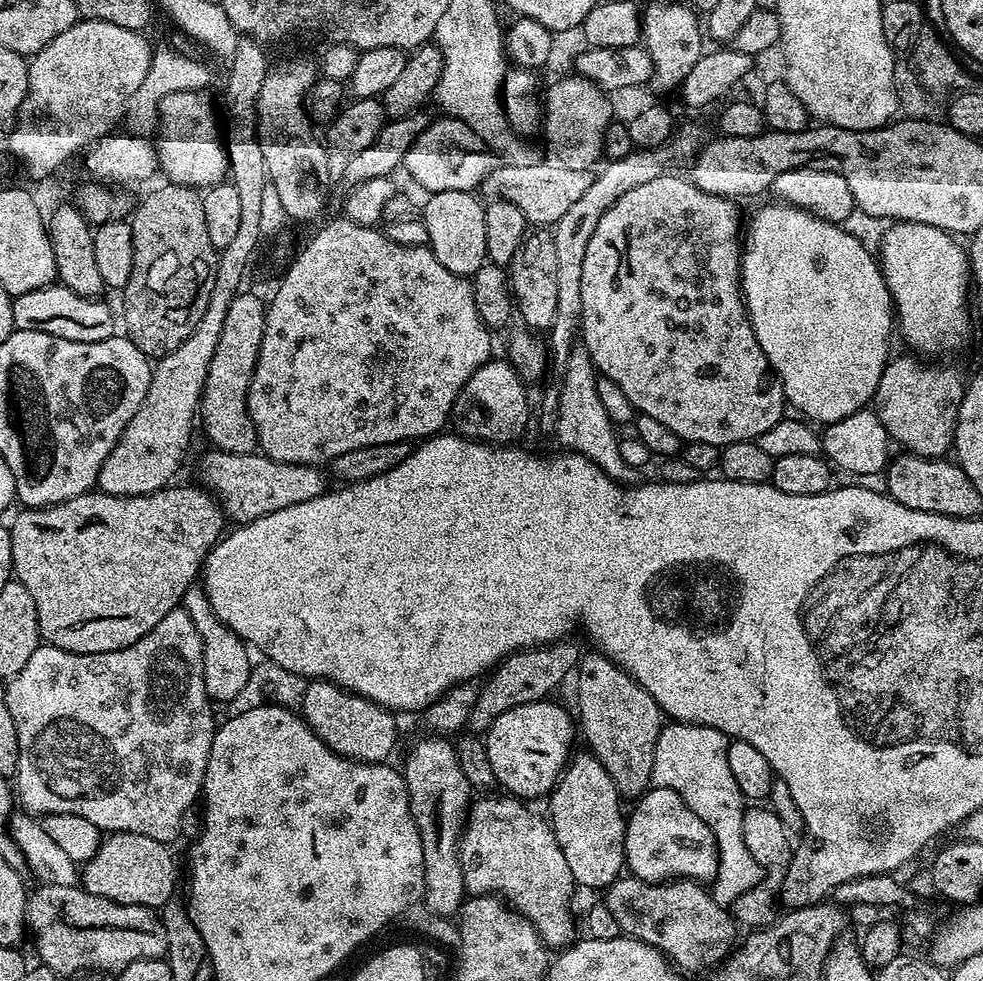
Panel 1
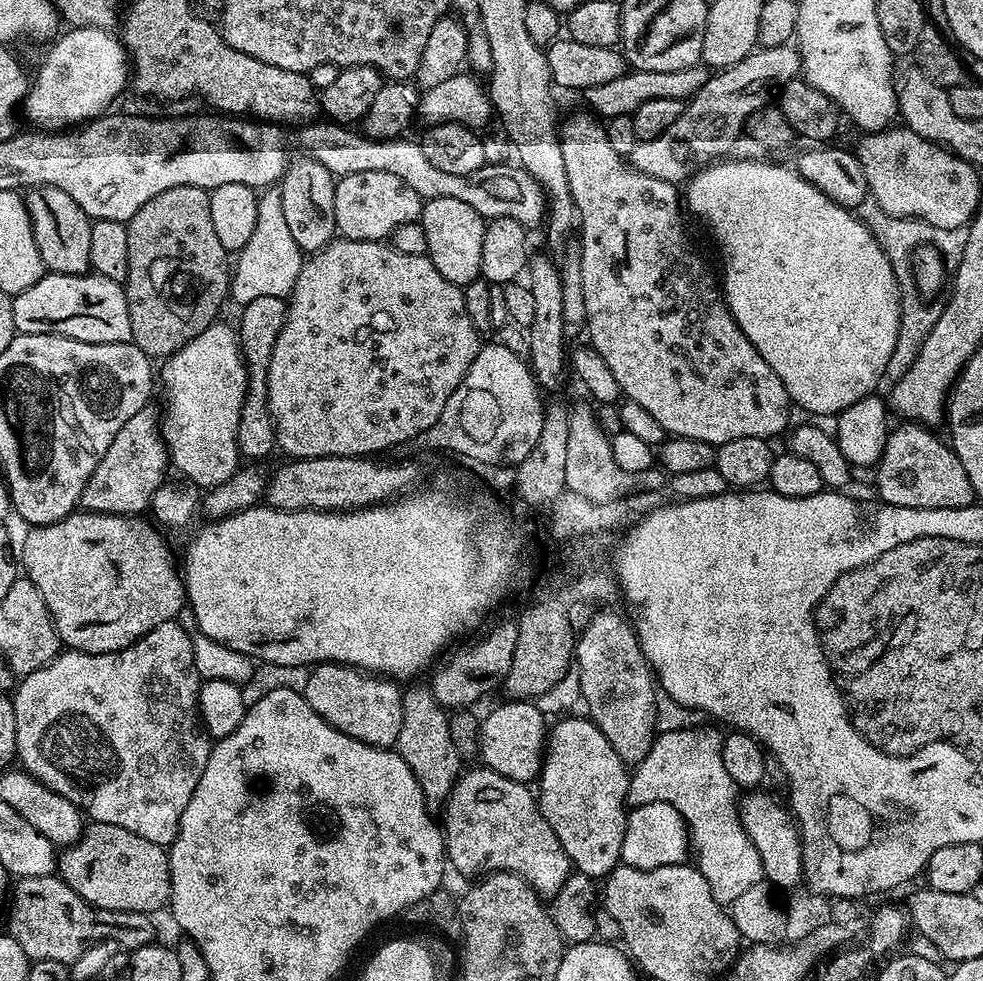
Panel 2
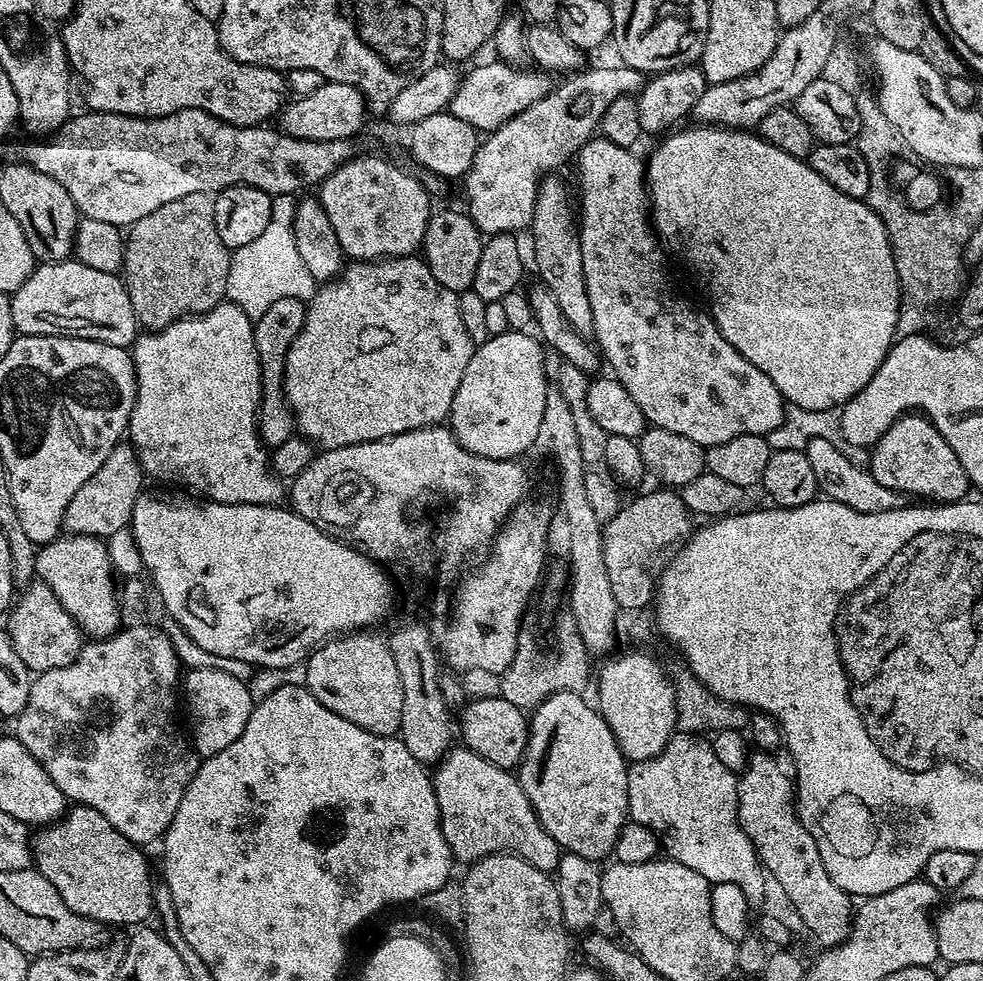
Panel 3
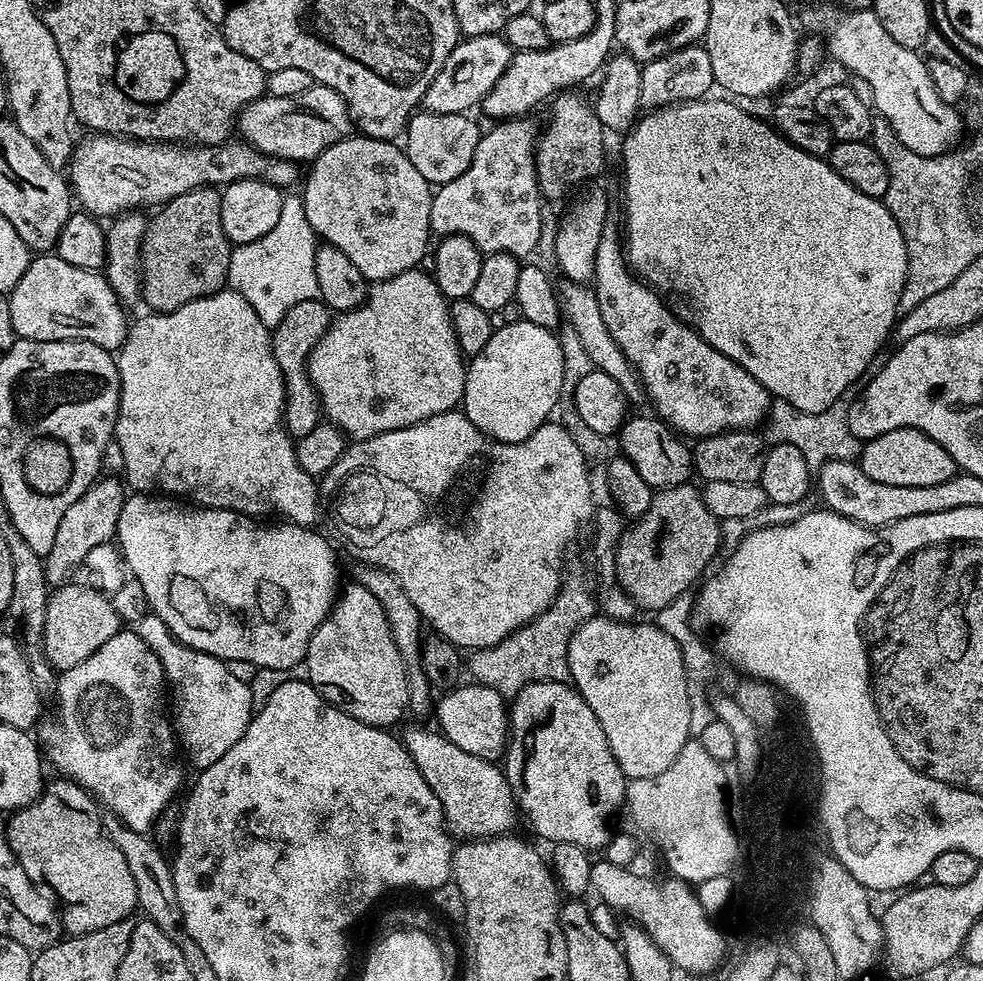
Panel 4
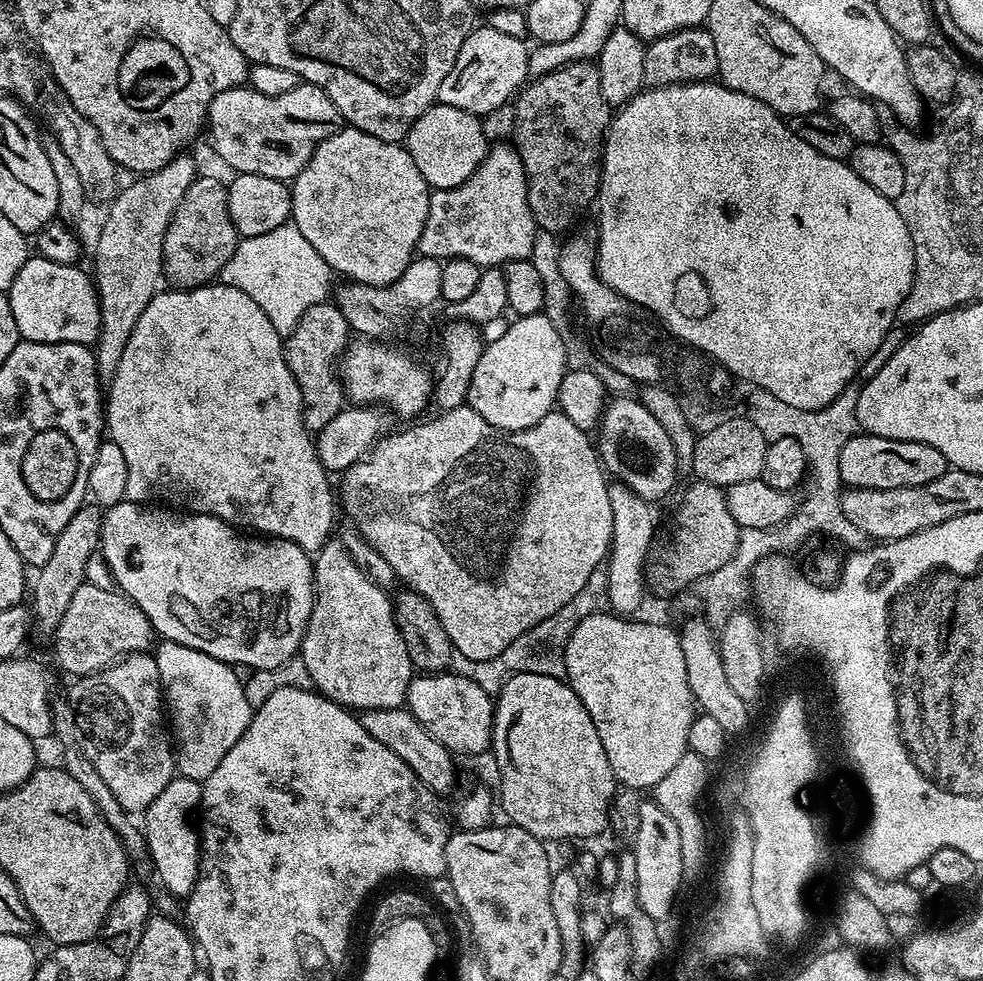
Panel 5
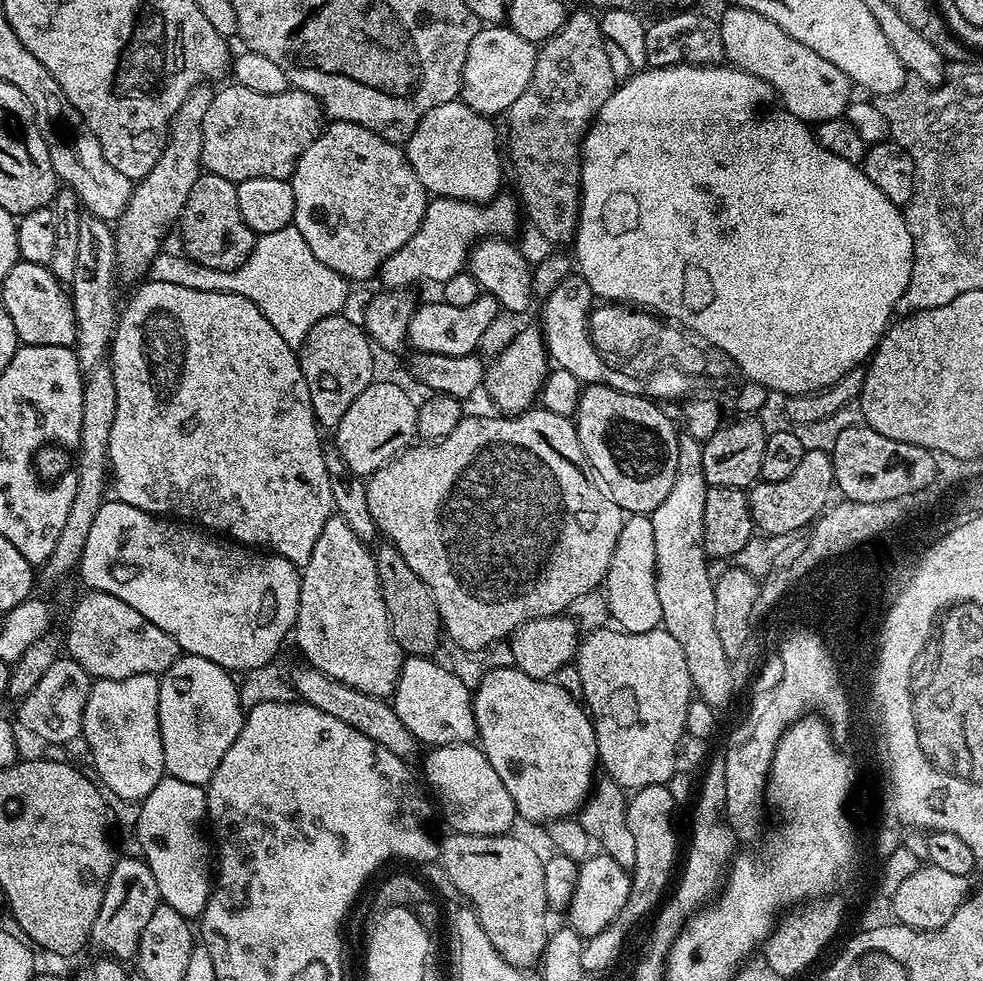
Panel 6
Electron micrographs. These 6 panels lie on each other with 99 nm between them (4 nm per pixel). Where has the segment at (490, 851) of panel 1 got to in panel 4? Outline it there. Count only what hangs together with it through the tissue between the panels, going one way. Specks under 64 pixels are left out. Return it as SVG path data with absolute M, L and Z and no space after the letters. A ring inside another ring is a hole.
M408 728L402 735L404 749L414 758L414 766L426 778L430 790L442 802L444 823L453 837L461 841L483 840L513 831L518 820L516 799L503 771L493 761L474 758L466 750L458 750L439 731L428 728Z

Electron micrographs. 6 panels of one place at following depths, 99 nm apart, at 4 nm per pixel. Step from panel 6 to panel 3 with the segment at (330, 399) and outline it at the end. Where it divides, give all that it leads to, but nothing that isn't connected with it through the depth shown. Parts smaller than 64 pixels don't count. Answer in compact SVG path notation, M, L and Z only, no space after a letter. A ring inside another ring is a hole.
M282 298L279 302L272 303L266 309L266 314L262 314L262 318L258 318L252 325L254 346L258 346L258 362L262 374L258 431L261 442L269 450L282 446L282 442L286 442L286 438L290 438L296 432L296 420L292 417L288 399L284 397L284 367L286 354L294 338L298 338L298 330L302 330L304 325L305 311L305 301L298 298Z

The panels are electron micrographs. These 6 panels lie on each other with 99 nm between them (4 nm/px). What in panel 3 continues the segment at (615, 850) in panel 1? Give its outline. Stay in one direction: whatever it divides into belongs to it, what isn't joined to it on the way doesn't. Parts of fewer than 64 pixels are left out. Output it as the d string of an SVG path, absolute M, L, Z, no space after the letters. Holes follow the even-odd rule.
M559 692L543 700L543 702L534 709L531 713L528 726L528 745L518 765L518 779L522 790L526 794L526 798L530 798L530 802L534 806L538 818L542 822L542 826L550 834L550 838L554 838L554 842L558 842L565 853L573 852L576 855L581 855L582 858L601 862L601 860L604 859L604 861L607 861L609 857L613 855L620 829L624 827L626 821L629 819L628 768L630 764L624 753L620 751L619 743L611 732L610 726L600 715L599 711L597 711L591 703L588 705L587 702L583 700L584 698L585 697L579 692Z

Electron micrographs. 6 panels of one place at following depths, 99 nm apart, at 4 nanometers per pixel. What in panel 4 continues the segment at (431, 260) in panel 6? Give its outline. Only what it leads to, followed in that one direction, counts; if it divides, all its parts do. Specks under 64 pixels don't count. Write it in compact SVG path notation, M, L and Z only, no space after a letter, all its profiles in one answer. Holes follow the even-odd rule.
M504 118L496 124L492 129L485 131L478 142L478 150L474 150L474 158L470 162L468 169L462 174L458 174L458 178L454 178L454 182L446 182L439 185L433 191L432 205L430 206L430 218L432 219L432 230L437 237L443 238L446 236L465 236L470 238L470 242L474 242L474 246L478 246L478 250L482 254L490 252L505 252L517 258L528 258L533 255L539 246L539 231L542 228L542 195L539 188L538 178L536 177L536 146L538 139L538 128L531 124L531 119L528 118Z

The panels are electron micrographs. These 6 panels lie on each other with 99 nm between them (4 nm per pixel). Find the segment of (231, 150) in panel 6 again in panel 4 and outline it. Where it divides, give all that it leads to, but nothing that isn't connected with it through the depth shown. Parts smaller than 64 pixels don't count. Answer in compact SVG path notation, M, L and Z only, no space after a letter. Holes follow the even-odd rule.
M313 83L310 90L302 90L302 94L294 94L294 98L278 98L267 94L260 96L246 105L238 117L238 136L243 143L267 156L277 156L293 162L316 160L330 146L334 146L334 142L344 140L353 135L353 132L352 116L348 112L346 102L337 92L330 90L325 84L318 83Z

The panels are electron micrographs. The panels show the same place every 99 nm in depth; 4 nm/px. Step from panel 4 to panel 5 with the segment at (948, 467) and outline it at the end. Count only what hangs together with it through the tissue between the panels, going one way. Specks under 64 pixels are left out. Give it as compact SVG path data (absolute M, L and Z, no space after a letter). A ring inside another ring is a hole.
M857 434L850 437L842 454L839 455L838 470L840 479L848 488L873 488L874 490L898 490L906 486L922 486L942 478L944 472L949 471L948 459L934 446L926 446L922 442L906 442L905 440L891 440L890 438L878 438L867 434Z

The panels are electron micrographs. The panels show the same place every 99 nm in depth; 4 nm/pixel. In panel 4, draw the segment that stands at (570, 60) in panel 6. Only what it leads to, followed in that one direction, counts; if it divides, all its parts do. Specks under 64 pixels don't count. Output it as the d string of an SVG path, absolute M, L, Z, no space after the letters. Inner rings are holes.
M565 90L553 97L548 122L537 139L536 177L545 199L556 200L574 186L597 179L594 177L604 166L606 130L598 122L595 107L586 104L577 94L577 91Z

